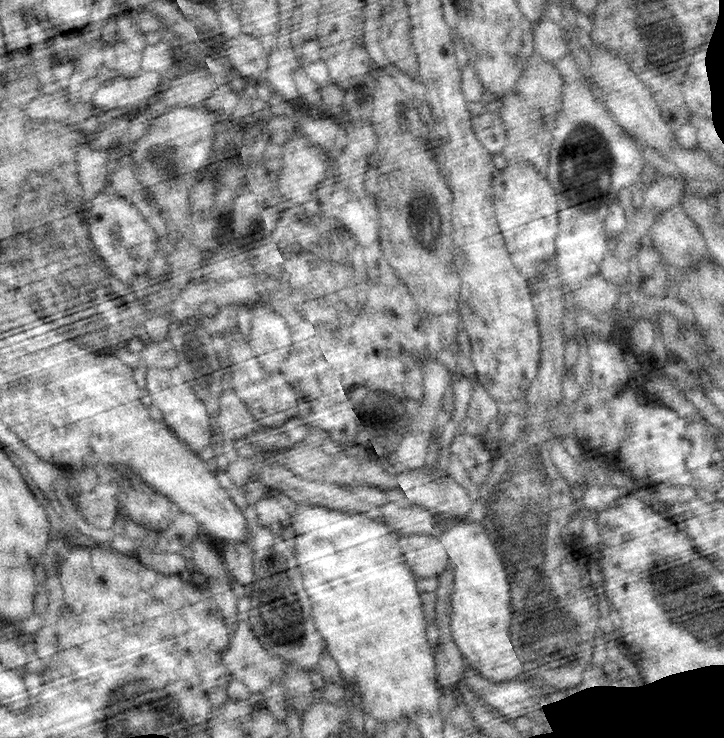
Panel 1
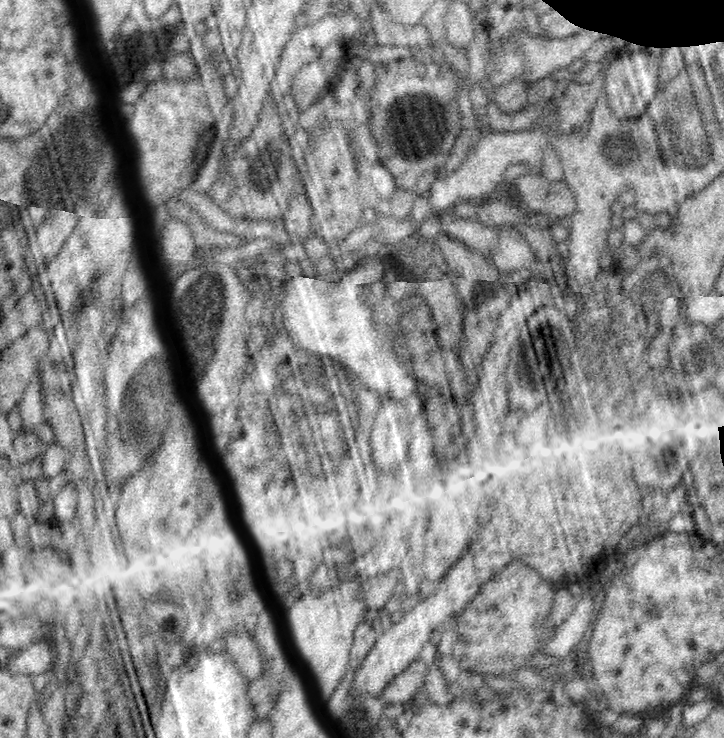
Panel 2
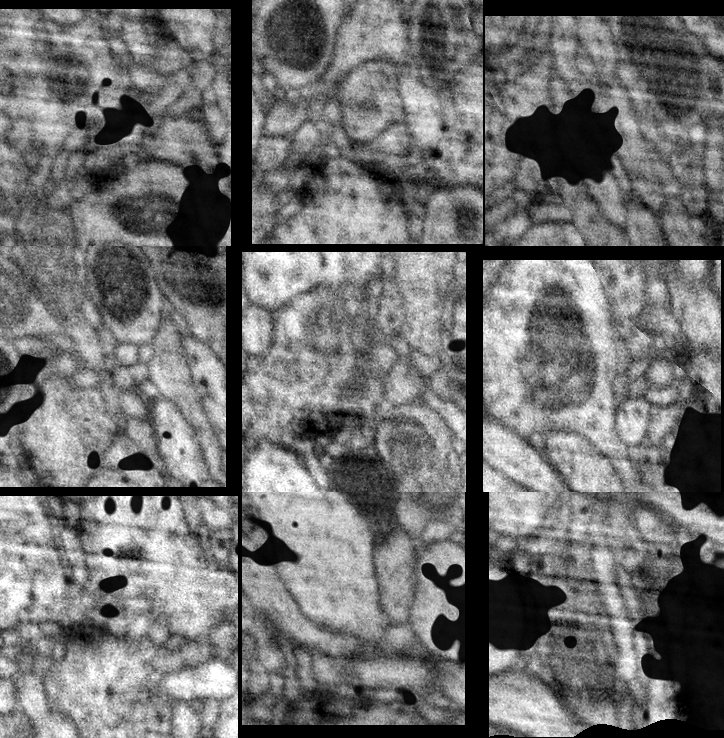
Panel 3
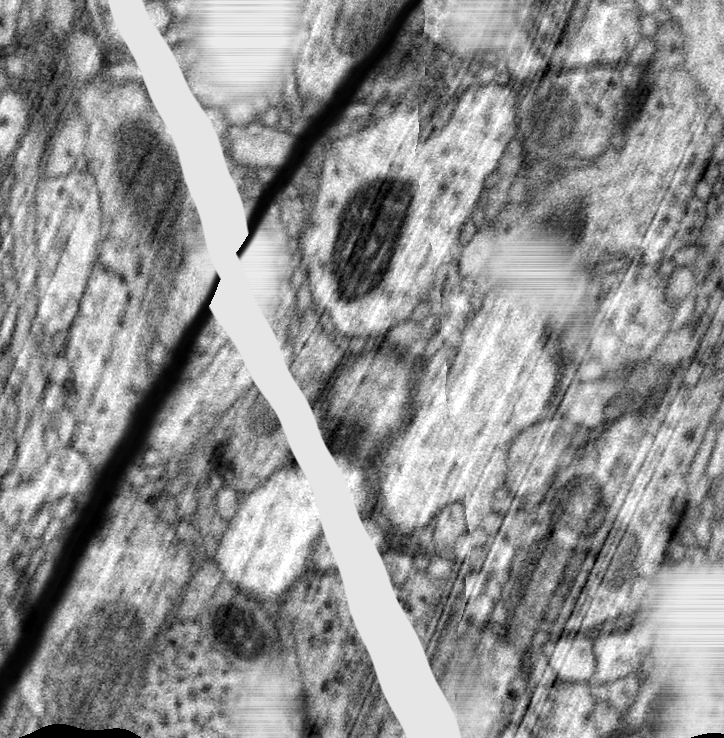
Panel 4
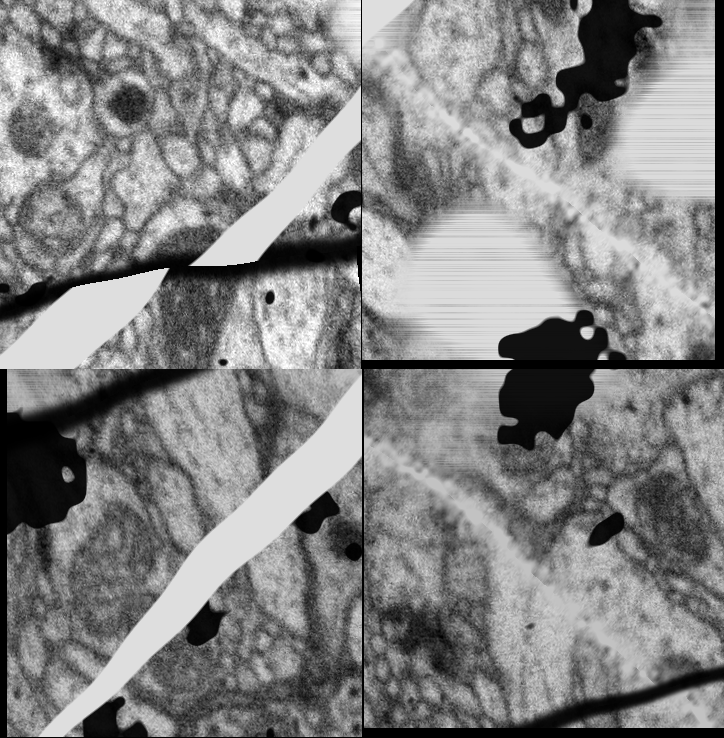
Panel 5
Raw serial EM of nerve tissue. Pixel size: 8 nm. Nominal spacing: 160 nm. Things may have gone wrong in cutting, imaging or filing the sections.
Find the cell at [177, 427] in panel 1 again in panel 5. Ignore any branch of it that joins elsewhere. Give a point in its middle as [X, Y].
[173, 491]

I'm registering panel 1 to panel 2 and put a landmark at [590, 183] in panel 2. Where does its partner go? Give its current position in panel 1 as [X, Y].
[103, 80]

